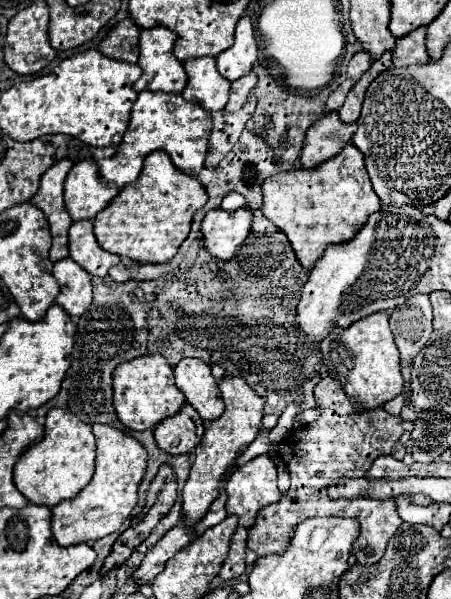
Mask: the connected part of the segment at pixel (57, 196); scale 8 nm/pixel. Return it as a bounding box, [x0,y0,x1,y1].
[30,159,74,261]

